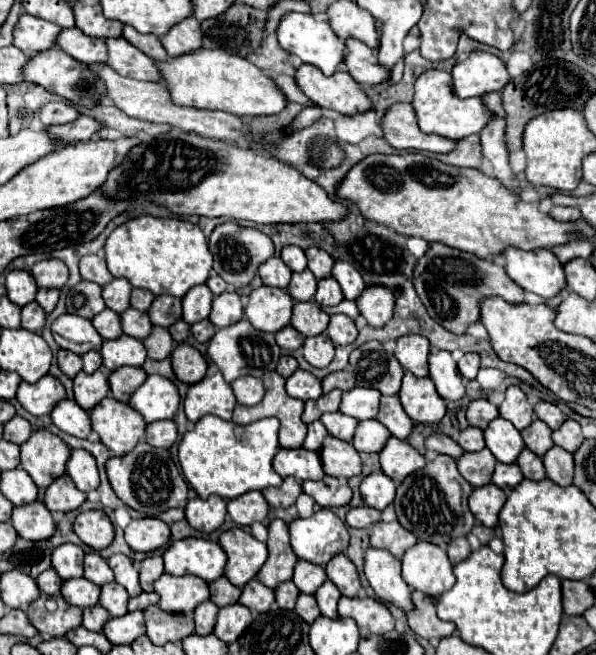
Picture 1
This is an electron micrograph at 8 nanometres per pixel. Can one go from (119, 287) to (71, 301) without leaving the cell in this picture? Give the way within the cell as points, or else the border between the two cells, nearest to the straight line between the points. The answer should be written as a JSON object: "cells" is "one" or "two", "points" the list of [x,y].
{"cells":"two","points":[[102,287],[102,297],[105,301],[106,307]]}

